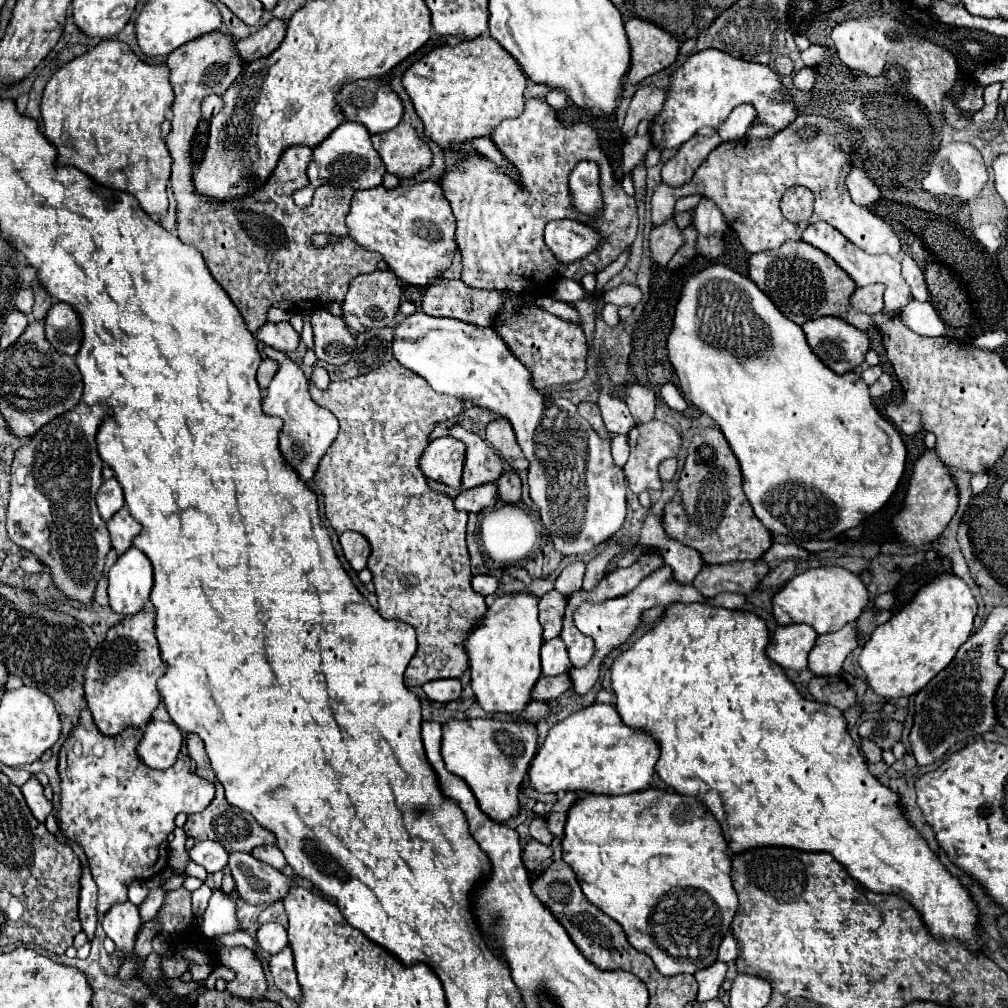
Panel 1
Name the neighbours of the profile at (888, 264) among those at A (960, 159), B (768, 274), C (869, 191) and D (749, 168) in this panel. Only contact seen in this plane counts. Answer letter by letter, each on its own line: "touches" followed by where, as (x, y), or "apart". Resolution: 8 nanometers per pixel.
A: apart
B: touches (832, 259)
C: apart
D: touches (850, 240)

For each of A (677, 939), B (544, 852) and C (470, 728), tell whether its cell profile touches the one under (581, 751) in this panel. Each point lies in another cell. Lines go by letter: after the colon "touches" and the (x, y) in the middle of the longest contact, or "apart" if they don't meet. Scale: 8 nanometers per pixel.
A: touches (612, 794)
B: apart
C: touches (529, 766)

